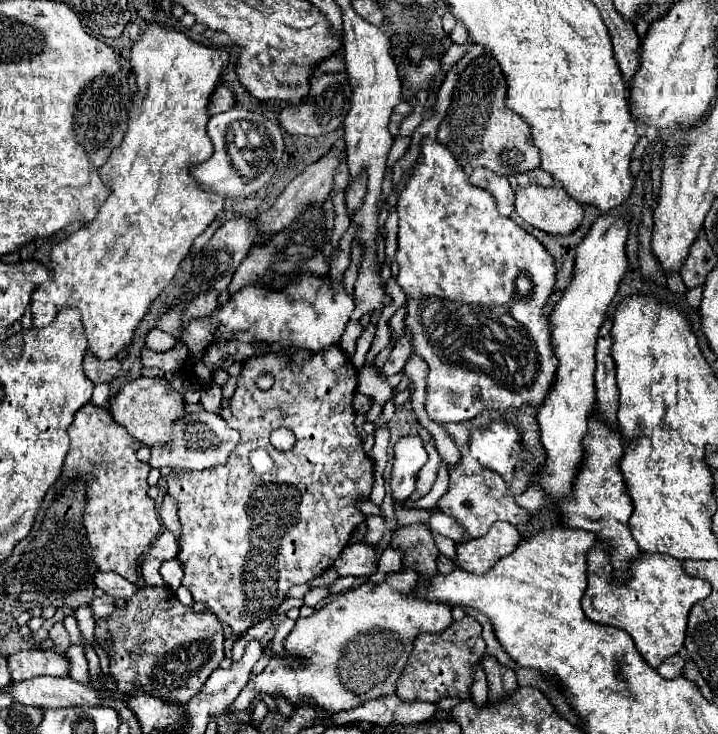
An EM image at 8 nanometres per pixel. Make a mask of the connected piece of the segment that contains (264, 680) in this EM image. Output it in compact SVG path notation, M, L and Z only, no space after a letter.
M403 567L397 573L389 573L381 583L363 583L355 589L349 589L343 595L337 595L331 603L317 609L311 617L297 619L297 625L283 641L283 649L285 649L285 657L295 657L299 665L287 669L285 657L271 659L271 663L259 675L253 675L249 679L249 683L243 687L243 691L239 693L233 705L243 709L251 703L253 697L267 693L267 695L276 694L284 697L295 709L301 707L303 703L309 703L315 709L321 709L327 713L339 713L339 711L355 709L365 701L393 695L397 689L397 679L401 677L405 663L409 659L409 653L413 651L413 641L421 633L441 633L453 623L451 607L423 599L421 595L415 595L417 583L419 583L419 573L415 569Z

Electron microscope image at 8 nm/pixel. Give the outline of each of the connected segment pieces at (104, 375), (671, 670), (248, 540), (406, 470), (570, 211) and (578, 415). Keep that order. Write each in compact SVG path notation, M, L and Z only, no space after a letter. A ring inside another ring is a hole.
M85 355L85 361L83 361L83 371L85 371L87 379L91 379L95 385L113 381L113 377L117 375L119 369L121 369L121 363L117 359L99 361L93 355Z
M673 655L673 657L669 657L669 659L665 659L665 661L661 663L661 667L657 669L657 673L663 675L665 679L681 677L685 663L687 663L687 659L683 659L683 657L679 657L679 655Z
M329 345L329 347L325 347L323 351L317 351L317 353L299 351L299 349L287 349L283 355L261 355L259 359L249 359L249 363L245 363L243 369L241 369L241 377L237 381L237 391L235 391L233 399L229 401L227 407L221 407L221 411L219 411L219 415L227 421L227 425L241 433L241 441L235 447L235 451L229 455L227 463L223 467L213 467L211 471L189 471L189 473L173 475L167 481L169 495L175 497L177 503L179 503L181 539L179 539L179 555L177 555L177 559L183 565L183 585L191 591L195 601L203 601L207 605L207 609L211 613L215 613L221 623L231 627L235 639L245 635L247 629L251 629L253 625L257 625L263 619L271 617L279 609L279 605L285 601L285 595L287 595L287 591L293 585L307 583L313 577L321 575L325 569L329 569L335 563L335 559L339 557L339 553L347 547L355 527L365 521L365 515L357 509L357 501L369 497L369 493L371 493L373 463L363 453L363 443L361 443L359 433L357 433L355 423L353 423L355 421L355 411L351 407L351 401L353 401L355 389L357 389L357 371L355 371L351 359L343 353L343 349L339 345ZM265 373L273 375L273 387L267 389L267 391L261 391L257 387L255 379L259 375L265 375ZM277 427L289 427L295 433L297 443L295 443L295 447L291 451L281 453L281 451L273 449L273 445L269 443L269 435Z
M407 435L395 445L395 463L391 473L393 501L407 501L415 489L415 475L427 463L427 451L423 449L419 435Z
M517 187L515 211L523 221L549 235L569 235L583 221L583 207L559 187Z
M603 215L593 223L589 235L575 249L573 281L549 317L553 351L559 359L559 369L555 385L537 413L541 443L549 457L543 471L543 489L549 495L567 495L567 491L571 491L571 479L577 475L577 467L583 461L581 439L587 433L589 413L595 405L595 343L599 327L603 325L603 319L607 319L607 309L627 269L627 223L629 217L619 219L611 215Z

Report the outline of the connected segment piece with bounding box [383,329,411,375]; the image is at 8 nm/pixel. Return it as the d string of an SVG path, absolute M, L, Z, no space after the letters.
M405 329L405 335L399 337L399 341L395 343L387 363L383 365L383 373L385 375L395 375L395 373L403 371L403 365L407 363L409 355L411 355L411 333L409 333L409 329Z

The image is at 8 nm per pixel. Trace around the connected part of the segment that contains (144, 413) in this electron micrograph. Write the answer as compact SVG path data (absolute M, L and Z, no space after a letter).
M139 377L127 383L111 401L109 409L113 419L127 429L131 437L139 443L153 447L171 441L171 425L185 415L183 395L177 393L163 377Z

